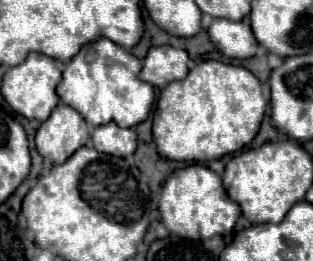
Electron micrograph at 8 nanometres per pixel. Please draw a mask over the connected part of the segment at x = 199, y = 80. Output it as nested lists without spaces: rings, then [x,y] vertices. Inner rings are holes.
[[[206,60],[196,64],[184,80],[168,84],[154,112],[154,142],[160,156],[206,164],[248,146],[260,130],[266,100],[260,80],[242,66]]]

